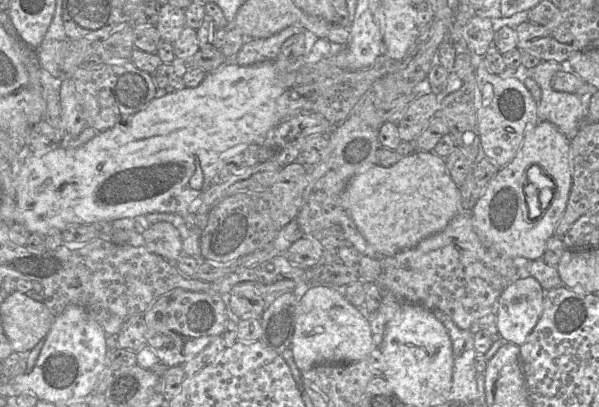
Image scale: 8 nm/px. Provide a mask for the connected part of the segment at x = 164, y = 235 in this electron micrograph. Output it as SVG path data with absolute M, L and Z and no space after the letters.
M160 221L151 224L143 233L146 248L171 263L183 255L179 230L171 223Z

